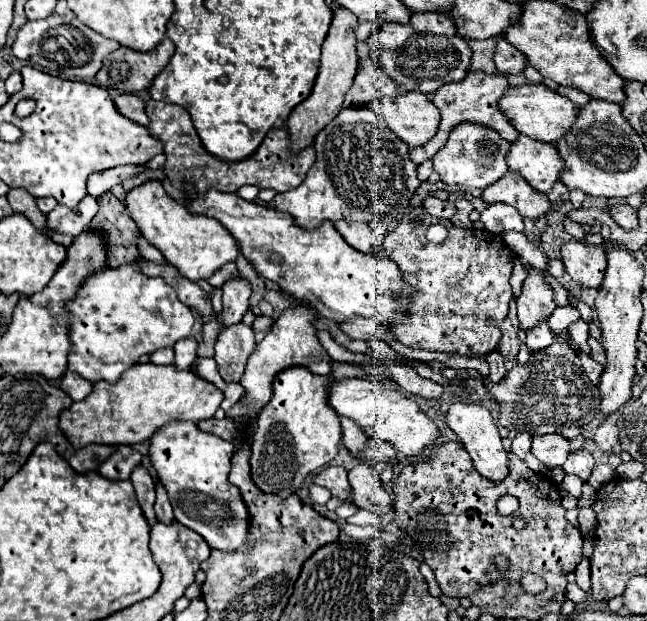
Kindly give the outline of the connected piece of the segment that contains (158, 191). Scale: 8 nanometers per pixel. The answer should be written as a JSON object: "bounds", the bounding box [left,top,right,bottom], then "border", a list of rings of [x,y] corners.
{"bounds":[125,180,239,282],"border":[[[147,180],[145,184],[127,192],[125,210],[137,222],[141,234],[193,282],[199,278],[209,278],[225,262],[237,258],[239,248],[235,238],[215,218],[191,214],[183,204],[175,202],[163,190],[159,180]]]}

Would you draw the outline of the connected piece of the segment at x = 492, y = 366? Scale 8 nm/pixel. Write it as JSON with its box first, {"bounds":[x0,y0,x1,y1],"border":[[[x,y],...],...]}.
{"bounds":[487,350,505,380],"border":[[[493,350],[487,354],[487,364],[489,364],[489,378],[491,380],[501,380],[505,374],[505,358],[499,354],[499,350]]]}

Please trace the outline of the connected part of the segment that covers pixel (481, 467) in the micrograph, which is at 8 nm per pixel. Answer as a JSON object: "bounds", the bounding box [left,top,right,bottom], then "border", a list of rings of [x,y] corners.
{"bounds":[445,404,507,480],"border":[[[451,404],[451,408],[447,410],[445,414],[445,422],[447,426],[459,436],[461,444],[465,446],[465,450],[469,452],[475,468],[487,476],[489,480],[501,480],[505,478],[505,472],[507,472],[507,452],[503,450],[503,444],[501,444],[501,436],[497,432],[497,426],[489,414],[487,408],[479,406],[479,404]]]}

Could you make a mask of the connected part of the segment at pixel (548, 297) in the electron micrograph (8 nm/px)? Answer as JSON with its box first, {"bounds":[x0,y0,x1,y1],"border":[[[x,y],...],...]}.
{"bounds":[517,266,557,330],"border":[[[525,266],[525,270],[527,270],[527,278],[517,298],[517,316],[521,326],[527,330],[533,324],[537,324],[537,320],[547,320],[557,308],[557,304],[553,300],[555,292],[545,282],[543,270],[533,266]]]}

